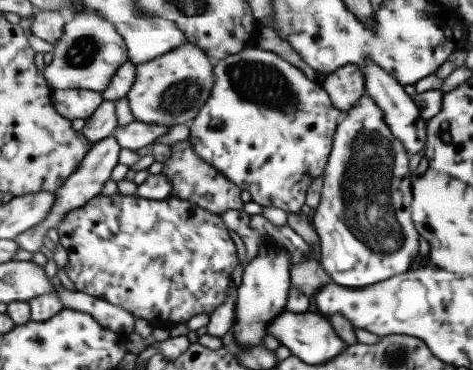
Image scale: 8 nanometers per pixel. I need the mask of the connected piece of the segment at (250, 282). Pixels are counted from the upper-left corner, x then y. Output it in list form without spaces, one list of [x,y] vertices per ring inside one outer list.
[[[260,243],[260,253],[256,259],[244,265],[242,283],[237,288],[236,322],[233,328],[235,341],[244,350],[264,346],[264,337],[268,335],[272,323],[287,311],[291,295],[292,255],[288,248],[274,243]]]

